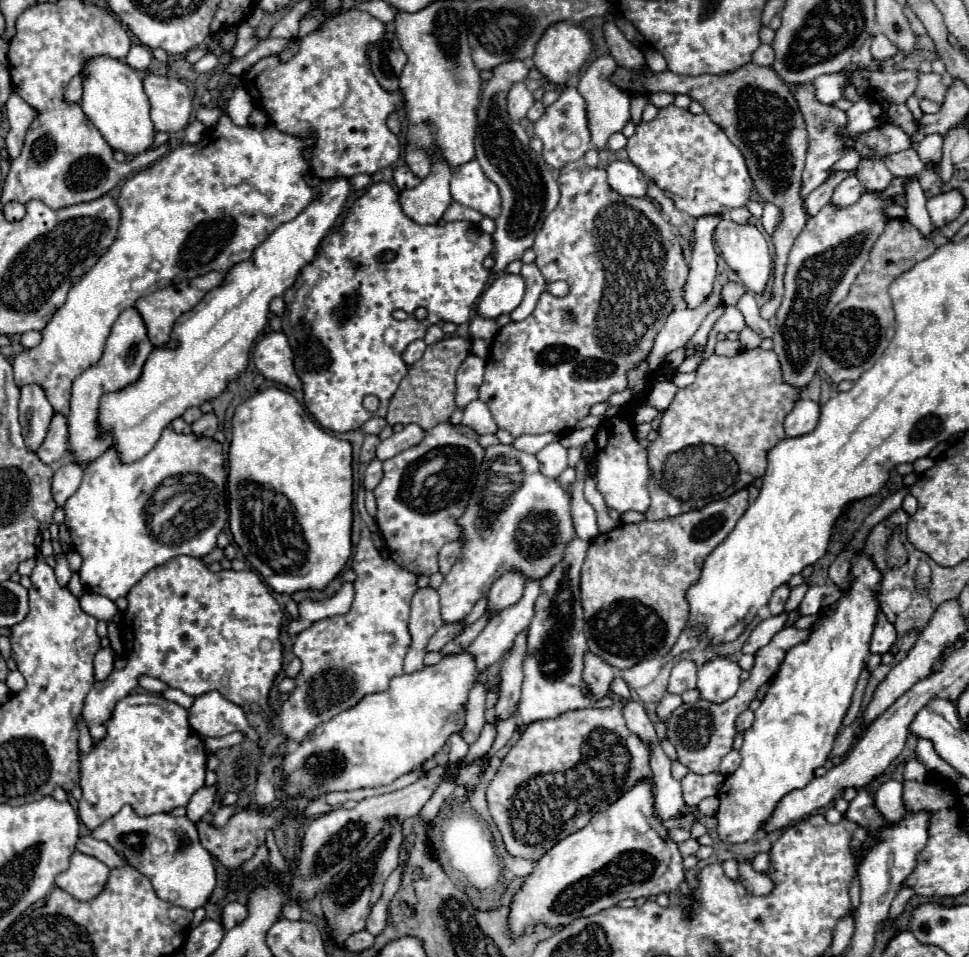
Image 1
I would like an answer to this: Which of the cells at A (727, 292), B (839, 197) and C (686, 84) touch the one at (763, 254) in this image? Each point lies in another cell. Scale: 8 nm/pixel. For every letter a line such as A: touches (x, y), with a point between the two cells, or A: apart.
A: touches (743, 285)
B: apart
C: touches (773, 257)

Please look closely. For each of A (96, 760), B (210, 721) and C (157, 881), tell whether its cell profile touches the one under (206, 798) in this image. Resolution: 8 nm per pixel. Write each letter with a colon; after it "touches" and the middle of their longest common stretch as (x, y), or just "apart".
A: touches (194, 795)
B: apart
C: touches (190, 819)

